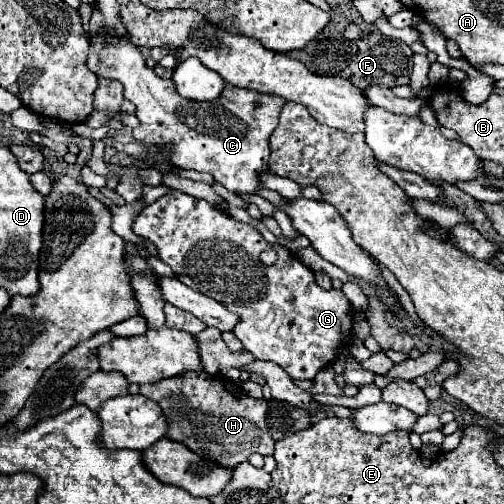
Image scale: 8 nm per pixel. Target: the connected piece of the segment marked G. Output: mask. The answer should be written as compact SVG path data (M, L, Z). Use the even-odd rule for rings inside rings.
M171 190L169 194L161 196L141 210L133 224L133 232L137 236L145 236L157 246L159 258L173 268L175 276L183 284L225 304L231 312L237 312L241 316L241 322L237 324L233 334L243 342L243 348L259 360L279 364L291 378L313 380L315 374L329 366L353 338L355 312L351 310L351 304L343 290L323 290L321 286L317 286L313 270L301 264L293 252L279 244L269 244L255 226L231 218L225 210L211 206L207 200ZM269 248L277 252L277 262L265 266L259 256Z

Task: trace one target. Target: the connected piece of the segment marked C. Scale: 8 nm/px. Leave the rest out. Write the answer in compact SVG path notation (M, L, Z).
M91 40L87 66L99 76L115 78L123 84L125 98L137 106L135 116L141 122L141 126L133 130L135 140L147 146L173 142L173 156L169 158L173 166L207 172L215 182L235 194L255 194L263 188L261 174L269 172L269 136L277 128L277 120L285 104L281 98L225 84L221 96L211 102L185 100L177 94L171 80L159 78L145 66L145 58L139 48L129 40L117 40L111 44Z

